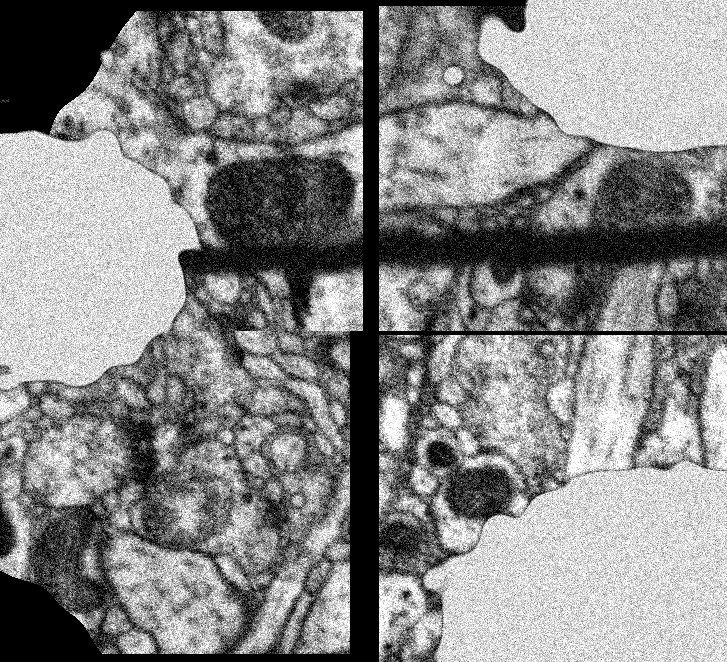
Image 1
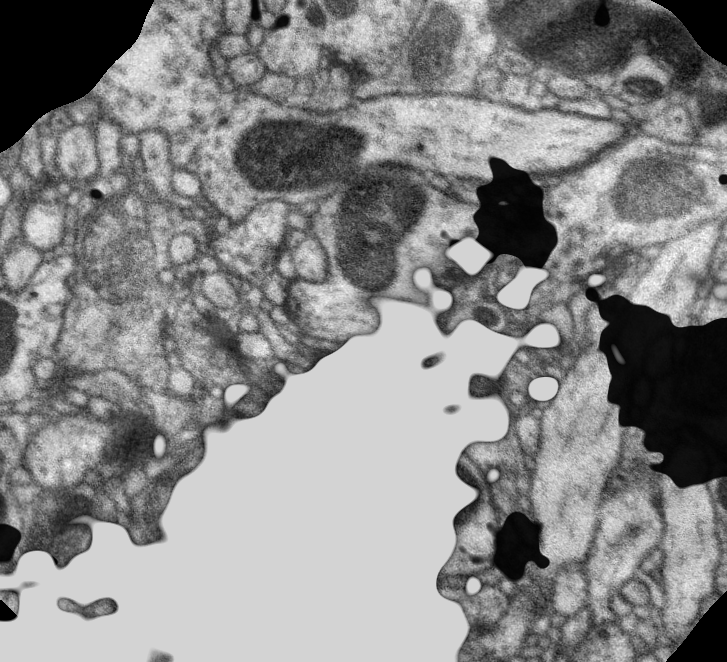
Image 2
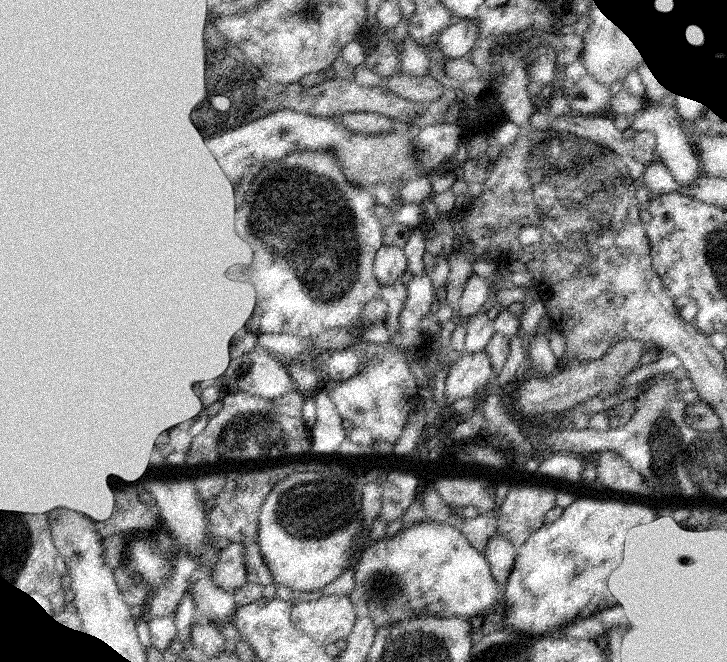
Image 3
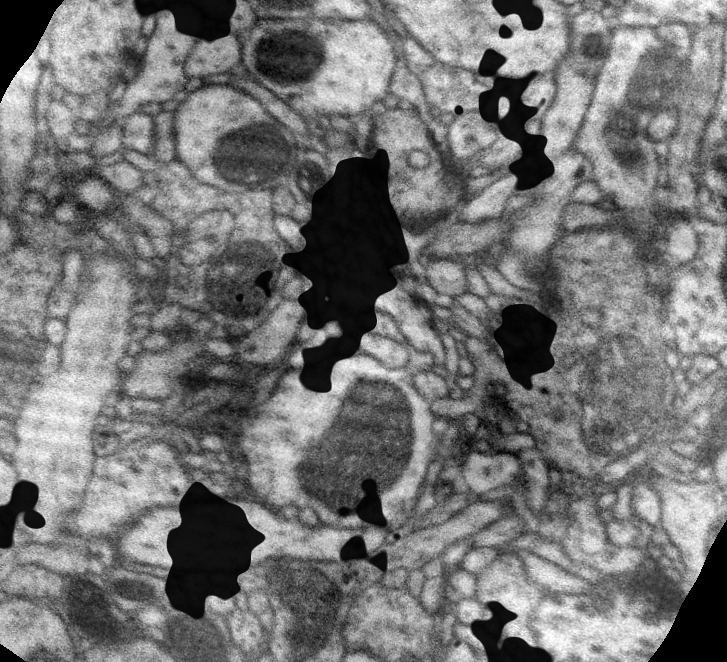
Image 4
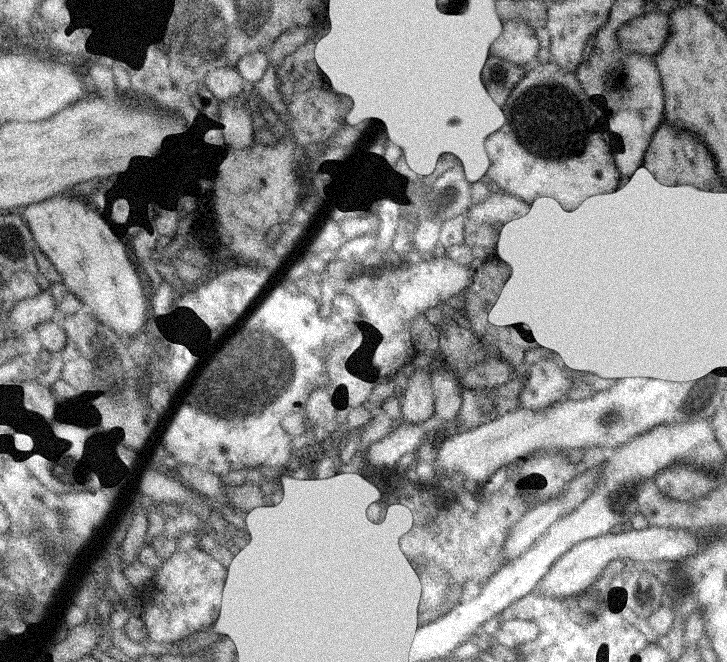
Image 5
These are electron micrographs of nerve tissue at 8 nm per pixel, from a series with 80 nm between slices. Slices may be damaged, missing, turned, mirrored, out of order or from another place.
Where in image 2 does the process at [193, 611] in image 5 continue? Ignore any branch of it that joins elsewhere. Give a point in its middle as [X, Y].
[238, 9]

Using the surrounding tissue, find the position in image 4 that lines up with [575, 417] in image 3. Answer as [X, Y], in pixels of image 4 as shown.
[532, 195]

